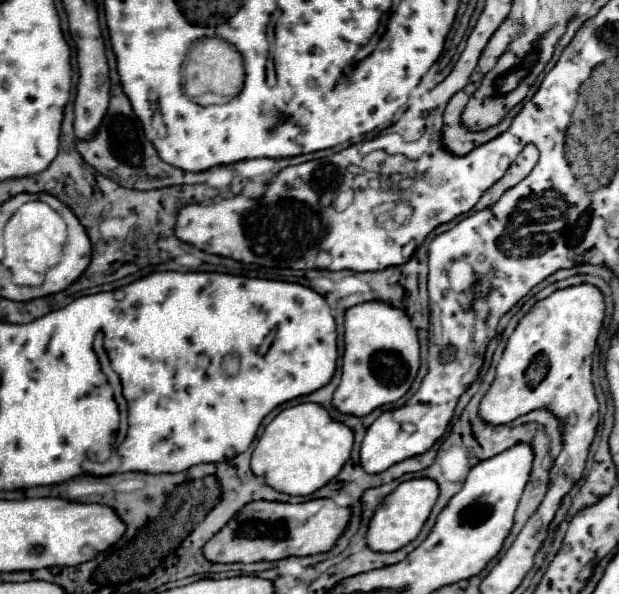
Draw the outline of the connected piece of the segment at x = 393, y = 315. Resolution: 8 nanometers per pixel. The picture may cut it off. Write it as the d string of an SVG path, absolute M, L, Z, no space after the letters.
M385 301L353 305L345 313L345 353L343 375L335 389L333 405L341 413L357 417L401 399L419 371L419 337L409 315Z

